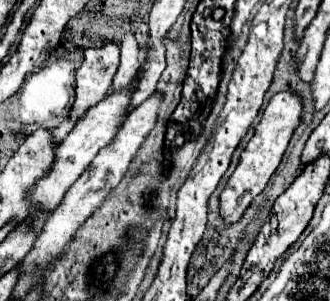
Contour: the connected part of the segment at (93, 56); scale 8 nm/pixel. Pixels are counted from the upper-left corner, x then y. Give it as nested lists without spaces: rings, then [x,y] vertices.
[[[117,44],[85,50],[85,60],[77,70],[75,104],[69,114],[71,122],[83,118],[93,104],[99,104],[107,96],[113,84],[113,76],[117,74],[117,68],[119,68]]]

